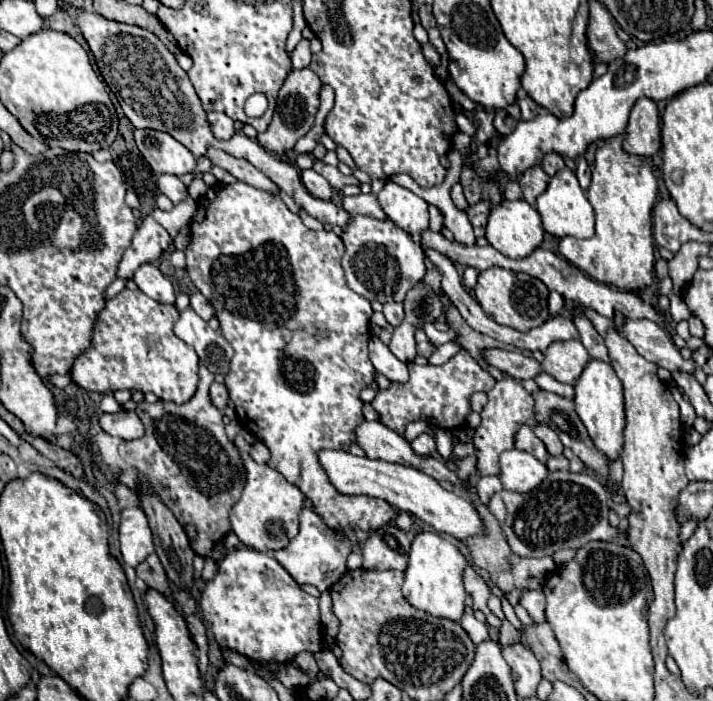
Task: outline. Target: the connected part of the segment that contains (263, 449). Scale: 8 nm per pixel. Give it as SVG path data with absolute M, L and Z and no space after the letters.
M259 440L252 446L250 455L258 463L267 463L270 459L270 452L268 448Z

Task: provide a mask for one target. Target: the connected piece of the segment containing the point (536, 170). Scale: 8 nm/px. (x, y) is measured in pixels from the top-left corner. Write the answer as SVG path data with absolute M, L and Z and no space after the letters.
M532 166L532 168L528 168L528 170L522 174L522 178L520 178L518 182L520 182L520 188L522 188L524 200L526 200L530 206L534 206L536 198L546 190L548 180L550 180L550 176L548 176L540 166Z

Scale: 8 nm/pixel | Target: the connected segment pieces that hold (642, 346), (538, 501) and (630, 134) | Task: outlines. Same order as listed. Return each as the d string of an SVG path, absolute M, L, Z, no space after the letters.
M626 320L622 332L632 342L632 346L638 350L640 356L658 364L660 368L666 368L668 372L684 372L684 374L696 372L696 362L692 358L684 360L678 348L674 346L670 334L656 322Z
M570 470L550 472L538 488L534 488L532 492L526 492L526 494L500 490L500 492L492 494L486 508L498 518L512 552L518 556L524 556L524 558L552 556L554 552L564 550L564 548L578 550L580 546L584 546L592 540L618 540L620 542L626 538L626 532L622 532L620 528L612 528L608 522L608 490L596 480L596 476L582 474L582 472L580 474L574 474Z
M640 98L626 126L624 150L638 156L654 156L660 150L660 118L658 104L652 98Z

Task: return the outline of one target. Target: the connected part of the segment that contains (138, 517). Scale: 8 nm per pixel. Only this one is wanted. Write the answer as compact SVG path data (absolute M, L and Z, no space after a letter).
M126 508L122 510L122 530L120 530L120 544L124 562L136 568L140 562L146 560L148 554L154 552L152 532L146 520L146 514L140 508Z

